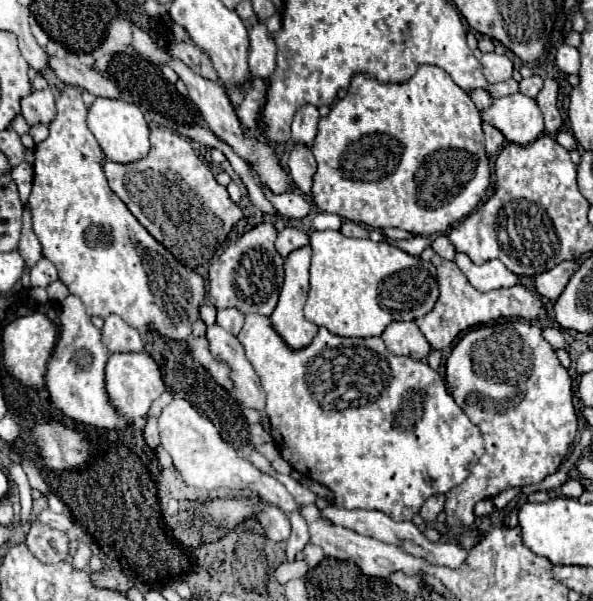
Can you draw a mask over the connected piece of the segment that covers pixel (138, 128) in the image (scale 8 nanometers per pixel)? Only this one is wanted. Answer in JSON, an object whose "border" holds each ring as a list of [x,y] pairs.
{"border":[[[97,98],[95,104],[89,108],[87,124],[93,136],[97,138],[103,154],[111,162],[129,164],[149,154],[149,126],[135,104],[123,100],[111,100],[111,98]]]}

